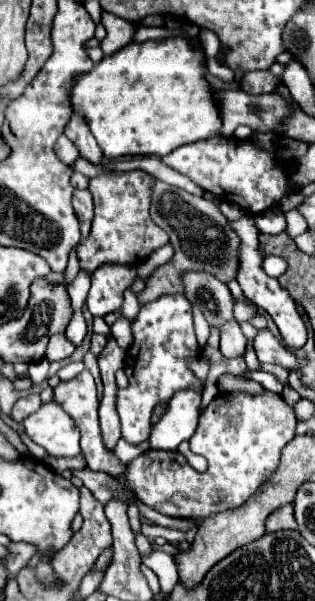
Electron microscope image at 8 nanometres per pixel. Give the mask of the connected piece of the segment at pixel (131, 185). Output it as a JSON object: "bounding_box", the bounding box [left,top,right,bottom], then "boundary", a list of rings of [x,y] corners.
{"bounding_box":[78,171,168,275],"boundary":[[[144,171],[132,173],[104,173],[90,179],[90,193],[94,195],[92,231],[84,243],[78,245],[80,269],[92,275],[100,265],[140,265],[152,251],[168,243],[168,235],[150,217],[150,199],[156,179]]]}

